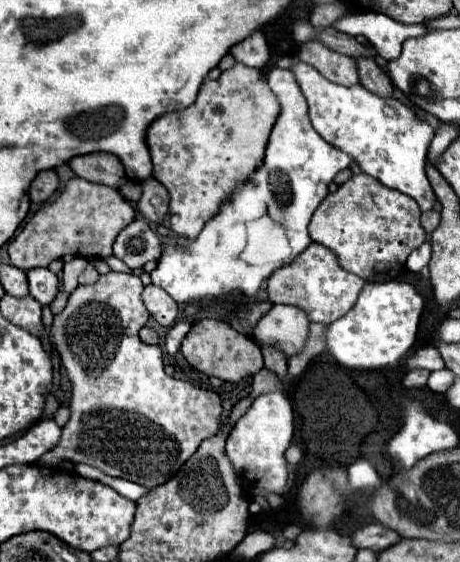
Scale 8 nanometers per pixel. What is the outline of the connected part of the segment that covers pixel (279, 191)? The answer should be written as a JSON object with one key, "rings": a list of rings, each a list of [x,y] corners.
{"rings":[[[273,68],[267,74],[267,82],[279,100],[281,112],[271,130],[263,164],[251,176],[247,176],[247,180],[239,188],[235,188],[235,196],[227,200],[223,208],[219,208],[219,212],[203,226],[201,234],[195,240],[187,240],[179,236],[173,238],[173,244],[167,246],[165,254],[159,258],[157,268],[151,272],[153,284],[163,288],[175,302],[187,302],[187,300],[197,300],[205,296],[215,298],[233,290],[239,290],[245,296],[257,294],[259,286],[277,268],[293,262],[293,258],[297,258],[311,244],[307,226],[313,212],[327,196],[333,176],[339,170],[349,168],[353,164],[353,158],[349,158],[345,152],[337,150],[335,146],[327,144],[311,126],[307,116],[305,96],[301,94],[291,70]]]}

